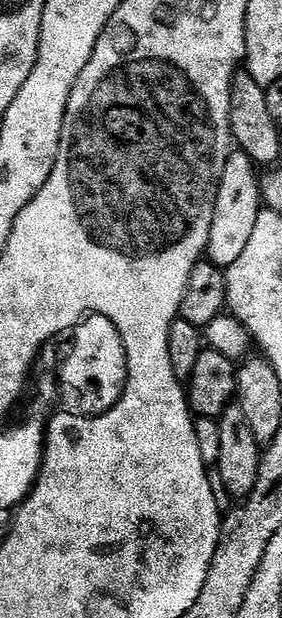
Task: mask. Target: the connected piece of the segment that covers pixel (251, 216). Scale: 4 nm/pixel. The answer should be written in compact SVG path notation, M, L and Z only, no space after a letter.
M230 152L227 167L223 167L223 179L219 179L215 215L207 246L208 260L222 267L235 263L235 259L243 255L247 242L255 232L255 219L259 219L262 208L261 177L258 166L253 164L253 160L246 153Z

